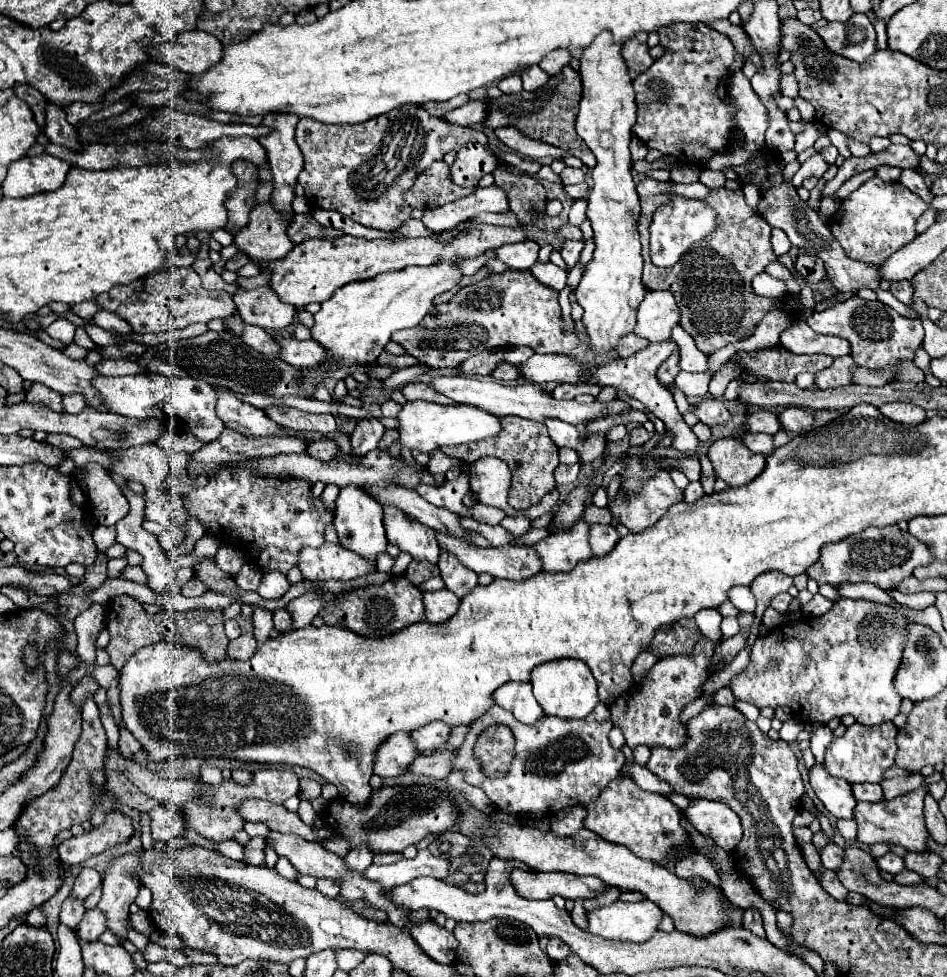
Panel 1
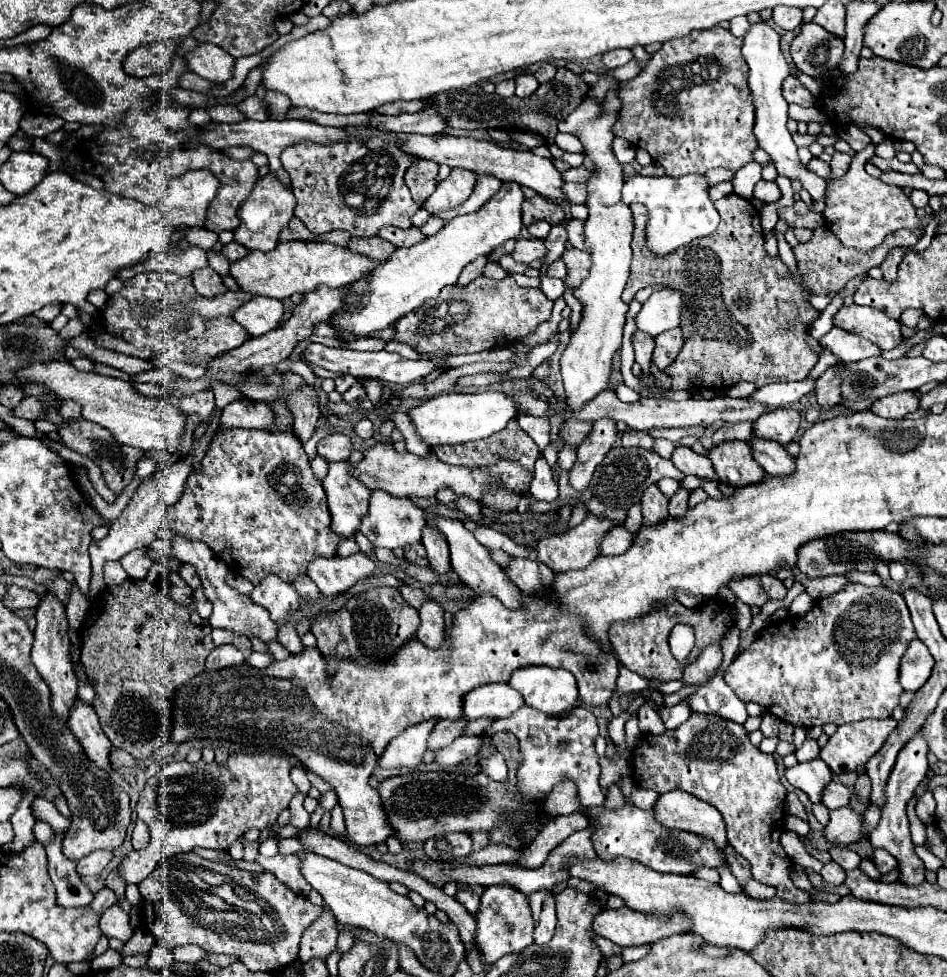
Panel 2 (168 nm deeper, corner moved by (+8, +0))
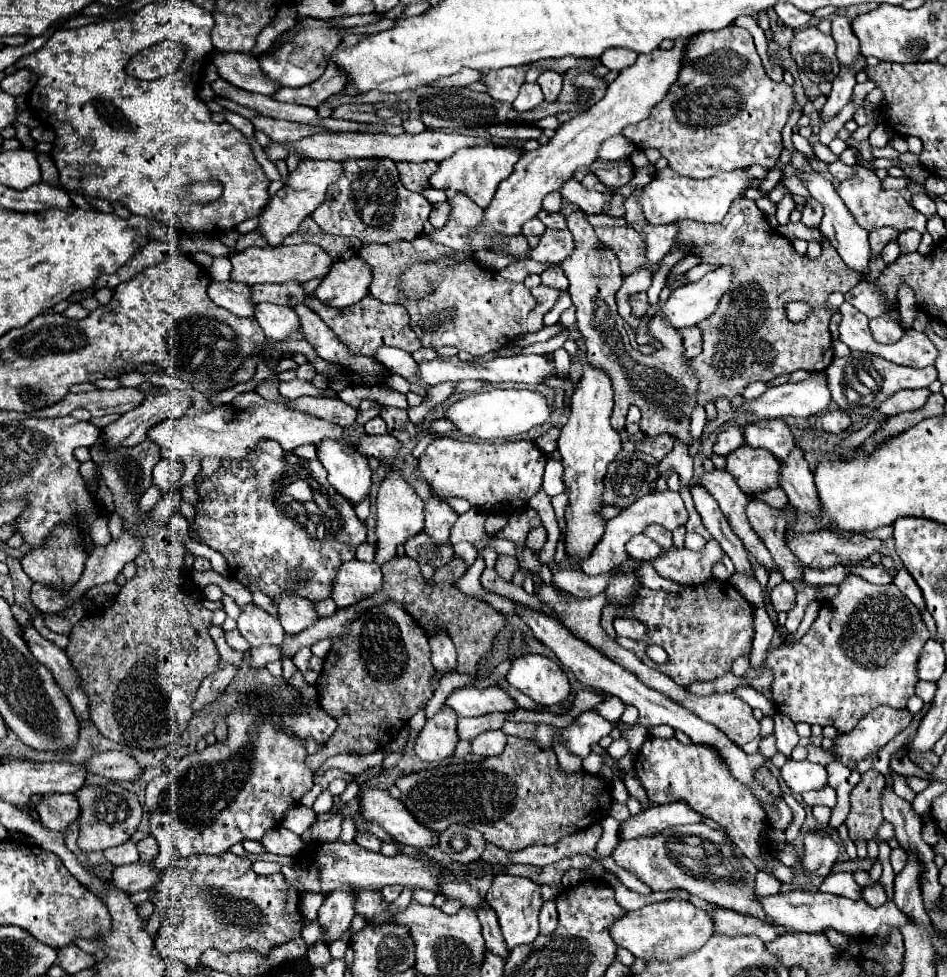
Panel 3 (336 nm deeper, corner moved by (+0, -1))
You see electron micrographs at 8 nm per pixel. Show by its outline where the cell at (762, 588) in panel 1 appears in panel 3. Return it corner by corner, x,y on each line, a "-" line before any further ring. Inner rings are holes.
788,581
776,585
772,589
770,597
772,597
772,605
776,611
790,611
796,605
796,591
794,591
792,583
788,583

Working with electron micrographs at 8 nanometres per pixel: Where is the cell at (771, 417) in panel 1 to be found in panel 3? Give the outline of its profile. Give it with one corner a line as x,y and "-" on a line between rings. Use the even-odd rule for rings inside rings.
730,425
730,427
726,427
722,433
718,433
716,443
714,443
714,453
718,453
718,455
728,455
730,451
738,449
740,445
744,445
742,427

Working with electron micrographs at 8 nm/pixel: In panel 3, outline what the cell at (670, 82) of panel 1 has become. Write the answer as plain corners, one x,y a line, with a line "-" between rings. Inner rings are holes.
730,25
720,31
698,33
686,43
680,75
670,87
668,95
656,107
652,107
652,115
648,115
648,119
634,123
632,127
624,127
622,135
628,137
638,149
658,149
662,157
668,159
672,171
692,179
706,179
720,171
734,171
748,165
774,169
782,153
780,131
788,121
792,103
792,87
786,83
776,83
766,75
752,35
738,25

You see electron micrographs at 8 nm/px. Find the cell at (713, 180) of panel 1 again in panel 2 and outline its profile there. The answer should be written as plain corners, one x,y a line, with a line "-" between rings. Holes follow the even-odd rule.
716,168
716,170
710,170
710,172
706,174
706,178
708,178
710,186
720,184
720,182
726,182
726,180
732,180
732,176
734,176
734,172
724,170
724,168

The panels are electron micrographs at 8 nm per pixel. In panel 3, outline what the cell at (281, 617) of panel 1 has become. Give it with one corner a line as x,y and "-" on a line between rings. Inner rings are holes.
254,603
242,607
238,617
238,631
252,647
282,645
286,635
284,629
280,627
280,621
268,611
256,607

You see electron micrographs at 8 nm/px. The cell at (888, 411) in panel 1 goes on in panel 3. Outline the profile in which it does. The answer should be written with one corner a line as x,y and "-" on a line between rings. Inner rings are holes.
904,389
904,391
898,391
896,395
888,397
880,407
878,411
886,417
892,417
892,415
900,415
900,413
906,413
906,411
916,411
920,409
926,399
928,399
930,391
928,389

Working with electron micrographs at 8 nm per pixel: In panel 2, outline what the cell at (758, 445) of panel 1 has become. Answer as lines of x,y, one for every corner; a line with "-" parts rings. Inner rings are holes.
754,438
752,452
756,462
766,470
768,476
790,476
796,470
796,460
778,442

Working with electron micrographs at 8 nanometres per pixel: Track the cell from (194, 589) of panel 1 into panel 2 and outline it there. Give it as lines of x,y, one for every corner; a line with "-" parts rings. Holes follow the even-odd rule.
182,564
182,568
180,568
180,576
186,580
186,584
190,586
190,588
200,588
200,576
198,576
198,572
194,570
194,566
192,564

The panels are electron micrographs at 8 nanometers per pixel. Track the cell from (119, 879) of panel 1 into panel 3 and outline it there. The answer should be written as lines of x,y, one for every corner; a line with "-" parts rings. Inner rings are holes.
234,711
230,717
228,717
228,739
224,743
216,743
216,745
208,745
204,751
196,751
192,755
186,755
182,757
174,769
162,773
160,777
154,777
148,785
146,785
146,805
150,809
150,833
156,837
158,841
158,855
150,861
150,865
156,869
156,871
164,871
172,865
172,861
176,861
178,857
188,857
188,855
194,855
194,853
208,853
208,855
222,855
224,851
228,851
232,845
236,843
242,843
246,839
262,839
270,829
278,827
282,823
282,817
284,813
292,807
292,805
298,805
298,801
302,799
304,793
308,793
314,785
314,773
310,769
306,769
304,765
304,759
306,759
306,749
304,745
296,739
296,737
290,737
282,731
276,731
274,725
270,721
260,721
256,719
256,715
252,711

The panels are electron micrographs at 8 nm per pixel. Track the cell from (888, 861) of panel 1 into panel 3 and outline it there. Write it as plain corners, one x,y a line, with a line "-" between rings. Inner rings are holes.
896,847
896,849
892,849
890,863
892,863
892,869
894,869
894,873
900,873
900,871
902,871
902,867
904,867
904,863
906,863
906,853
904,853
904,849
902,849
902,847

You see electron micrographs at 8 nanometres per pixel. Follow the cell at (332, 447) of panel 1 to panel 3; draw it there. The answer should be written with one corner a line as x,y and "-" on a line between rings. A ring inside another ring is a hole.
390,433
384,435
360,435
360,441
356,443
356,449
362,451
362,455
368,457
394,457
400,449
400,441
396,437
392,437

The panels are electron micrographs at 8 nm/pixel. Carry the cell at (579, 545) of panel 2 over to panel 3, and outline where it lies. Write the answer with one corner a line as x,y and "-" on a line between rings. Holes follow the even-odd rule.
664,491
664,493
648,493
644,495
642,499
638,499
636,503
632,503
630,507
624,507
616,517
608,519
606,521
606,531
602,535
602,539
594,545
592,553
588,553
584,559
578,561
580,569
586,573
586,575
600,575
600,573
606,573
610,571
612,567
620,565
624,559
628,559
628,553
624,549
624,545
628,543
630,537
638,535
644,531
646,525
652,525
652,523
658,523
658,525
664,525
664,527
680,527
688,521
688,513
686,513
686,507
684,507
684,501
680,497
678,491

